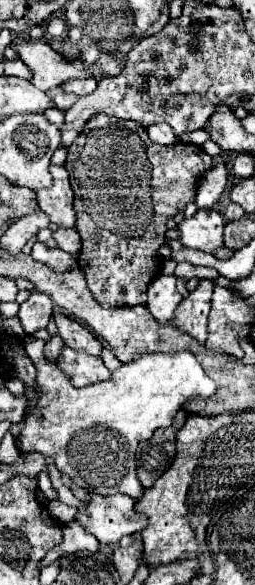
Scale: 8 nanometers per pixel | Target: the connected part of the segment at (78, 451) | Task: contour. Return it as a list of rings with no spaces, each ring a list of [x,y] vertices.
[[[25,335],[23,343],[27,355],[37,363],[37,385],[43,397],[25,419],[19,435],[21,451],[39,451],[53,457],[57,469],[89,493],[125,493],[139,499],[145,491],[135,473],[135,449],[139,441],[151,439],[159,427],[169,427],[185,401],[197,397],[209,399],[217,391],[217,383],[203,371],[191,351],[171,355],[137,353],[133,361],[115,369],[111,379],[75,389],[69,375],[43,357],[45,341]]]

